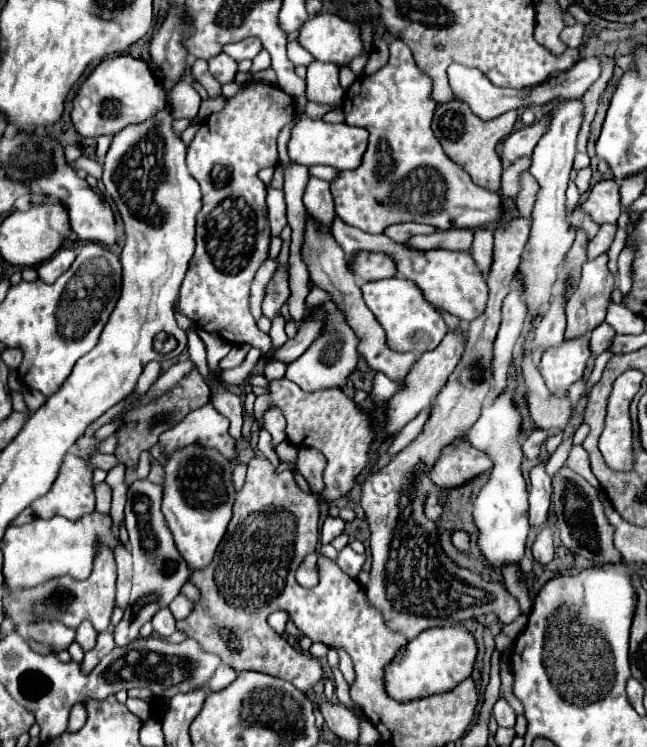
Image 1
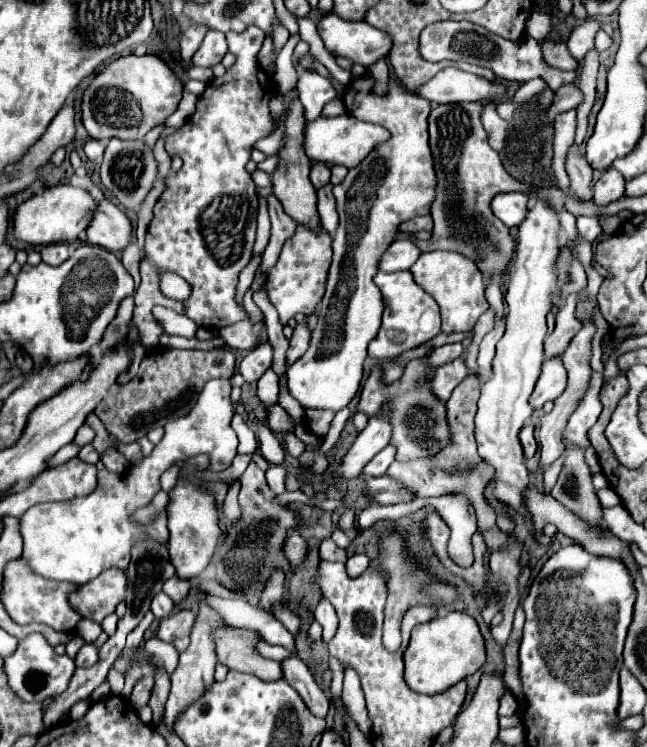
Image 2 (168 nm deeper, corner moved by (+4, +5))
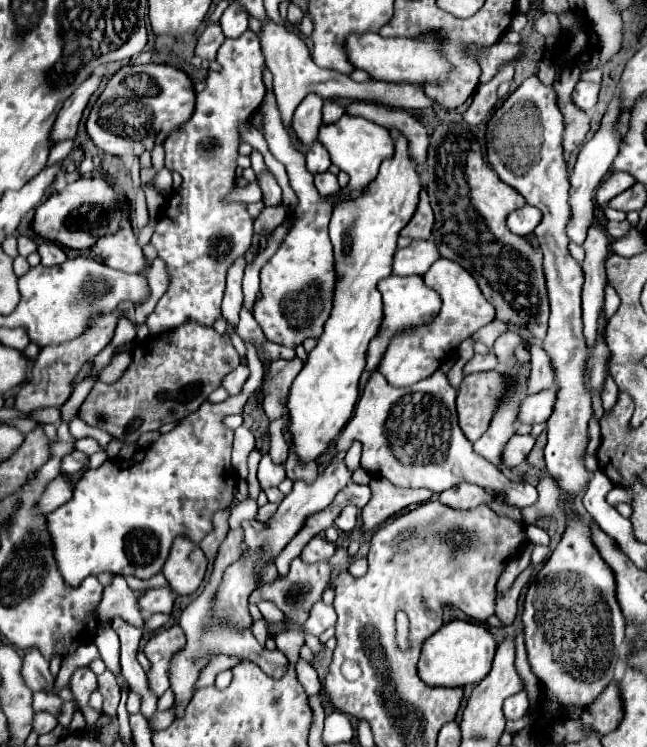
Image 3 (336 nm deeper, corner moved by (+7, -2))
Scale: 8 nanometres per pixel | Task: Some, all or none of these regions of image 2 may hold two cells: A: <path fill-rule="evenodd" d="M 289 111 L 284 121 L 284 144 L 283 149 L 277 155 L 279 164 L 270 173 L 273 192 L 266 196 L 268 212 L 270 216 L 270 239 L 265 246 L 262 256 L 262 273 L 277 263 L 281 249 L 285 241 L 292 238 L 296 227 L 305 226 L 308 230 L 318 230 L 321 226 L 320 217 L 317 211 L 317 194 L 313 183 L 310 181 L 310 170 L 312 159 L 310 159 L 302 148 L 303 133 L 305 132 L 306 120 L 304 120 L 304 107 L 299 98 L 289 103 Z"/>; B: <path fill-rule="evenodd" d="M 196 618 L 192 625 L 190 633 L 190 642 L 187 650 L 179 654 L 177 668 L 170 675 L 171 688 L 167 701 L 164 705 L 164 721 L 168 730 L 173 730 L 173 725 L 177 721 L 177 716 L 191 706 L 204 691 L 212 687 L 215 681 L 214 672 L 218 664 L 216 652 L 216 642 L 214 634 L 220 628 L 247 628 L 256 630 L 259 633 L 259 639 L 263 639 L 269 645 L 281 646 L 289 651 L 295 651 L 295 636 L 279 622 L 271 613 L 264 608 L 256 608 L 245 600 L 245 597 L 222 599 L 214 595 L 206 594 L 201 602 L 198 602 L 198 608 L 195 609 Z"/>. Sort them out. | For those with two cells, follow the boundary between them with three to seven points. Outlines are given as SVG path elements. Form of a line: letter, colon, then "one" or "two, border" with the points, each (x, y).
A: two, border (273, 192), (283, 209), (298, 225)
B: two, border (201, 601), (205, 601), (231, 626)

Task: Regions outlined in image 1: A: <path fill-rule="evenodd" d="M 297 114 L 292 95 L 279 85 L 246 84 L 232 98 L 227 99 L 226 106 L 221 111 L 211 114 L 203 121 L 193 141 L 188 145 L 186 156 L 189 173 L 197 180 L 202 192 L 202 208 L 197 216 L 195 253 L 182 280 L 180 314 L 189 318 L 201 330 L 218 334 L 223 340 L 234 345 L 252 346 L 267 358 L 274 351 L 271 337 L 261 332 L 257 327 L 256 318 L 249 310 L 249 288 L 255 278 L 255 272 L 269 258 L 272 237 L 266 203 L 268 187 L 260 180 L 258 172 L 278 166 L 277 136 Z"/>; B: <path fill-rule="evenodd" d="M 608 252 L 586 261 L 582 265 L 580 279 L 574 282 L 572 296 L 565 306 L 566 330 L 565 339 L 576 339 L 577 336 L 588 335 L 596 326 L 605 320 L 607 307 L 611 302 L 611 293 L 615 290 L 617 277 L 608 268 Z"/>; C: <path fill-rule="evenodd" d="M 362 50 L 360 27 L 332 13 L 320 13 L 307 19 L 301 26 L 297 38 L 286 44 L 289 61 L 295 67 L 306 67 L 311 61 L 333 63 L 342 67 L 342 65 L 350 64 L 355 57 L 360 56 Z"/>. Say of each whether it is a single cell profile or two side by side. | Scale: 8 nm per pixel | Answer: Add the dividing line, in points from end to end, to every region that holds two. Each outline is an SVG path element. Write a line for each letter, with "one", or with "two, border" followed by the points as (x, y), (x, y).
A: one
B: one
C: two, border (296, 39), (305, 50), (314, 60)

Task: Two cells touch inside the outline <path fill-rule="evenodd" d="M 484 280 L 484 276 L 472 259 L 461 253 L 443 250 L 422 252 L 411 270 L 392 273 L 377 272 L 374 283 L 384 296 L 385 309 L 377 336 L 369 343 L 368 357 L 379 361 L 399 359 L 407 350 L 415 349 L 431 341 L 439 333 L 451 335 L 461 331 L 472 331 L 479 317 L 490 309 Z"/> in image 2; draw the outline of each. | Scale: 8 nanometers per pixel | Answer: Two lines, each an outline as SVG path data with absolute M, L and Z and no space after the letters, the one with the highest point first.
M453 251L422 252L411 267L414 281L433 296L440 307L442 326L440 333L467 332L475 328L479 317L490 309L486 298L485 278L472 259Z
M410 270L386 273L377 272L374 283L384 296L385 309L377 336L370 341L368 357L375 360L394 360L402 354L431 341L441 332L442 317L437 301L414 281Z

